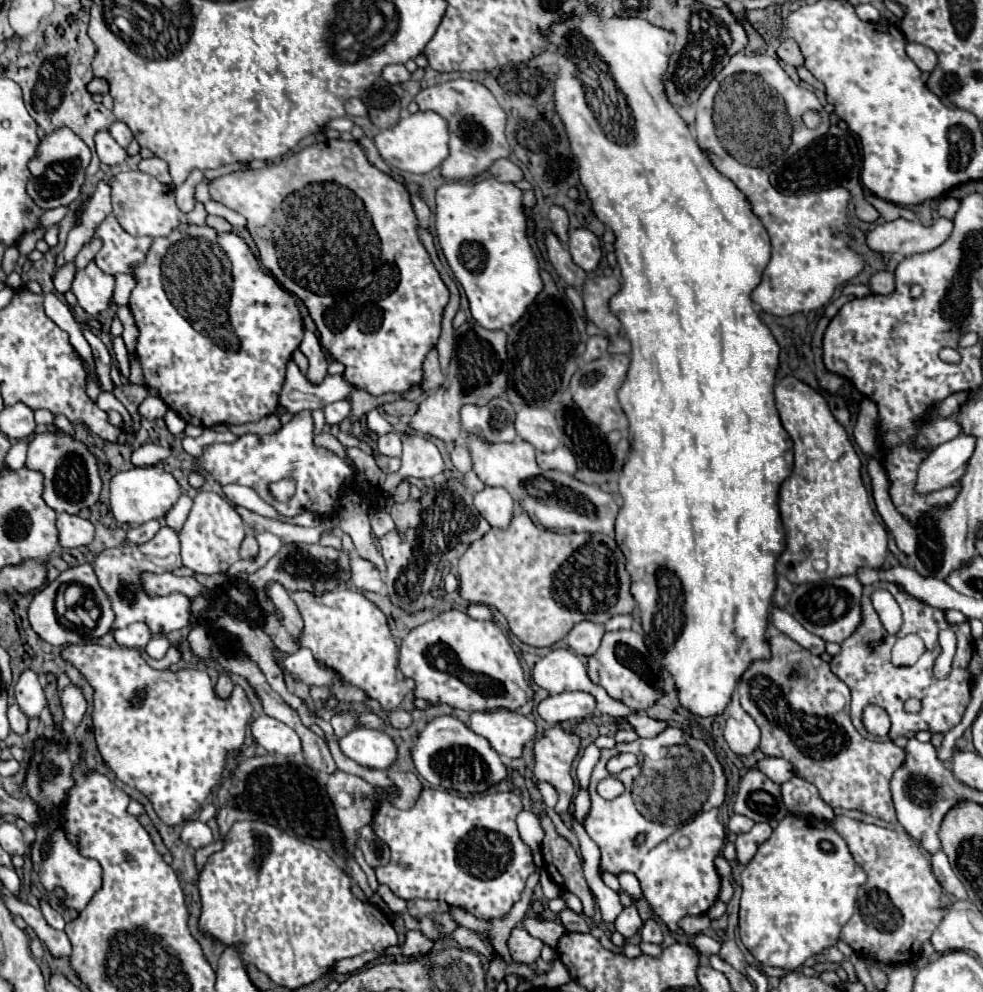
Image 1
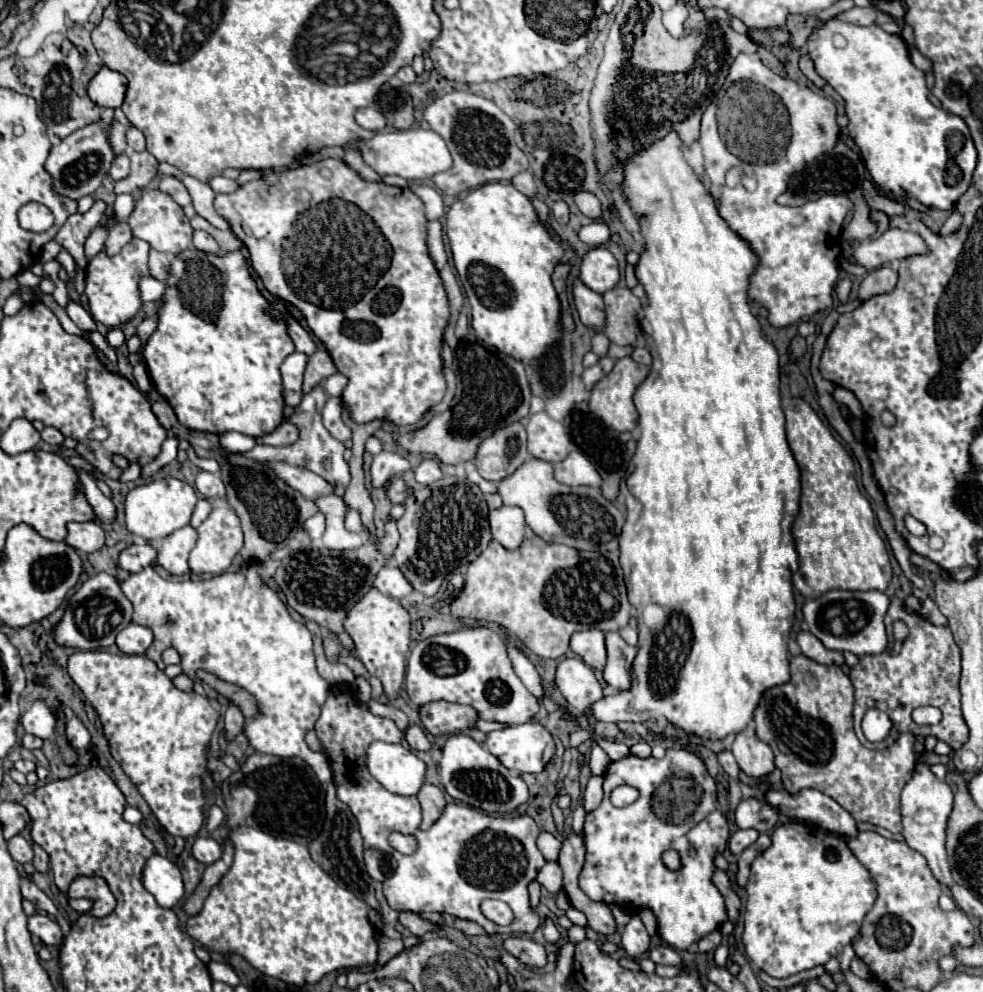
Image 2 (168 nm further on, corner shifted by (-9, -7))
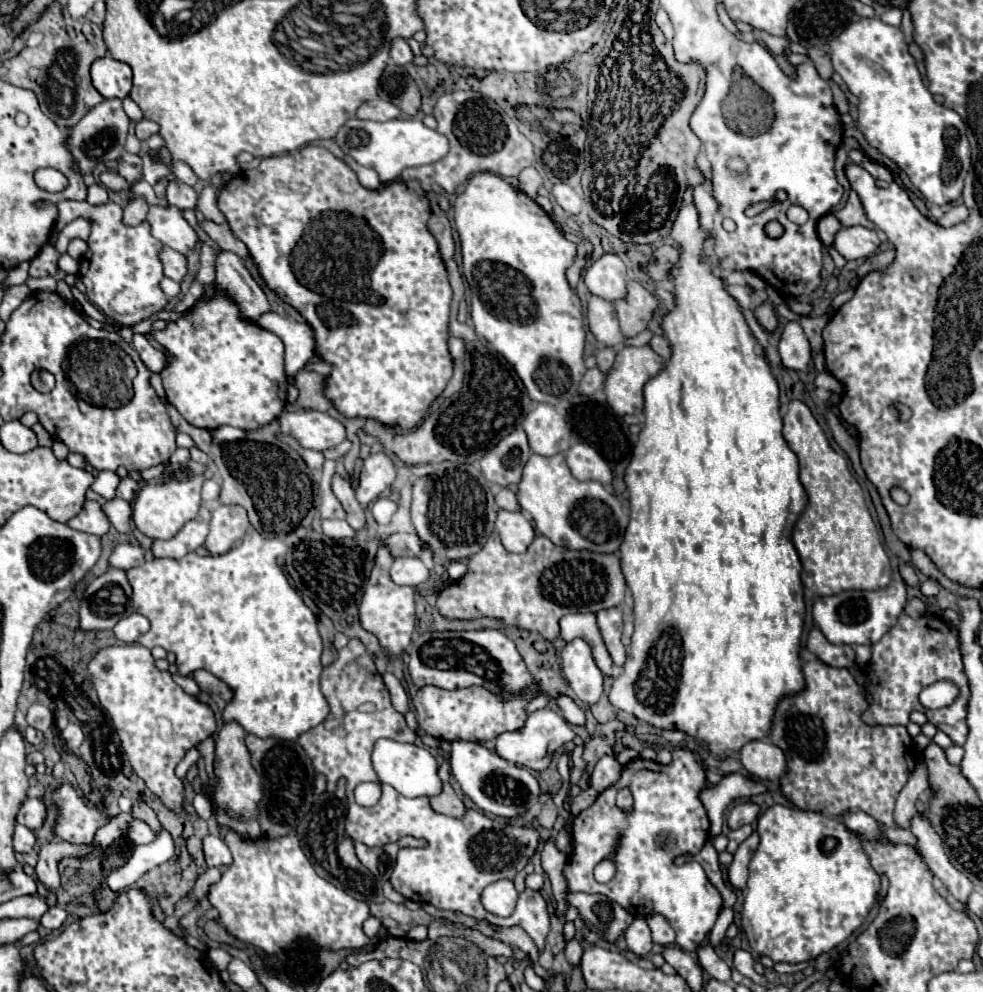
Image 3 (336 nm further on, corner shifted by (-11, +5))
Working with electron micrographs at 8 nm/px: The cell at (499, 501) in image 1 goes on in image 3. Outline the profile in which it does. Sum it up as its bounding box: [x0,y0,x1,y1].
[496,510,534,554]

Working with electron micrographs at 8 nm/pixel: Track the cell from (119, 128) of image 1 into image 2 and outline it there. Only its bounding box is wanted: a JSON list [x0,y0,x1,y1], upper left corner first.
[126,128,144,152]

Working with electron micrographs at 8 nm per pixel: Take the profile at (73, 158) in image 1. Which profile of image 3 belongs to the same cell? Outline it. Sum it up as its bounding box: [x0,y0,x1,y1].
[68,98,130,174]

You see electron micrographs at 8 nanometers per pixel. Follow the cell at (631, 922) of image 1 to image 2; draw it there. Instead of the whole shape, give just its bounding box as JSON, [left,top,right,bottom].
[622,914,650,958]

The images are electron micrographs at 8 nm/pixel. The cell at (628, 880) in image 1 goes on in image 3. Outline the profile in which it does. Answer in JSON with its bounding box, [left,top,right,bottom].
[648,914,676,946]

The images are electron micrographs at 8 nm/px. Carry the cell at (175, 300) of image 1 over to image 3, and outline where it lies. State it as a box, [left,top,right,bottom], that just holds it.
[152,286,288,430]

